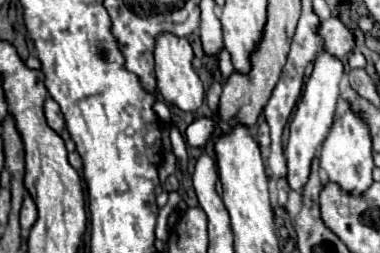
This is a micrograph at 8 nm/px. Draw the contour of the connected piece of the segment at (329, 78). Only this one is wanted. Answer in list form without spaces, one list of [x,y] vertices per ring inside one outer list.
[[[323,50],[315,62],[313,62],[313,74],[309,76],[307,84],[305,84],[305,90],[303,90],[303,96],[297,104],[297,110],[295,110],[295,116],[291,120],[291,136],[289,136],[289,142],[287,142],[287,180],[291,184],[293,190],[303,190],[303,184],[305,180],[309,178],[309,168],[311,168],[311,160],[315,158],[317,150],[321,148],[331,124],[333,124],[333,110],[335,110],[335,104],[339,100],[339,82],[341,78],[345,76],[345,66],[339,58],[335,58],[333,54],[329,54],[327,50]]]

